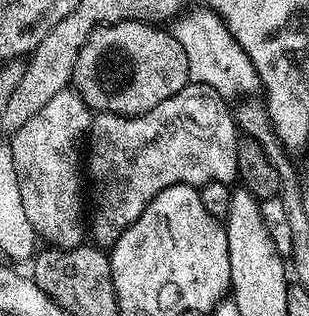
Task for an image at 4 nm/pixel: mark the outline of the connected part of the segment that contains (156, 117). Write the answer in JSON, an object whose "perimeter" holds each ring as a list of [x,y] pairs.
{"perimeter":[[[189,84],[174,96],[162,100],[144,114],[125,116],[100,112],[92,119],[92,129],[86,135],[86,182],[92,185],[92,214],[90,210],[90,238],[101,248],[112,245],[142,216],[142,212],[162,192],[171,186],[185,185],[203,188],[209,182],[237,181],[238,127],[229,103],[214,88]]]}

